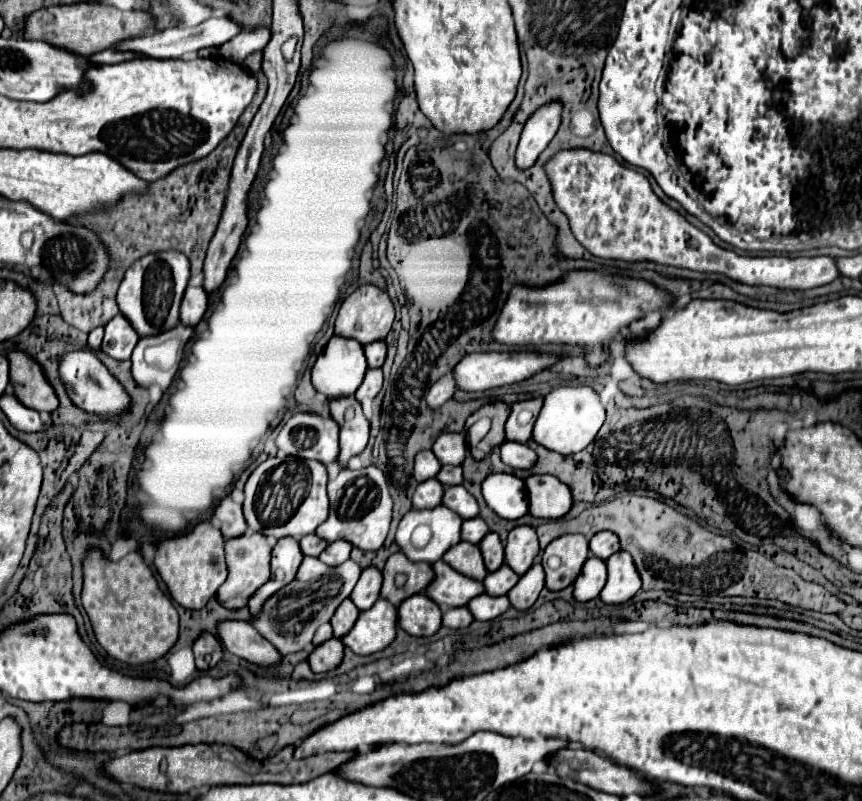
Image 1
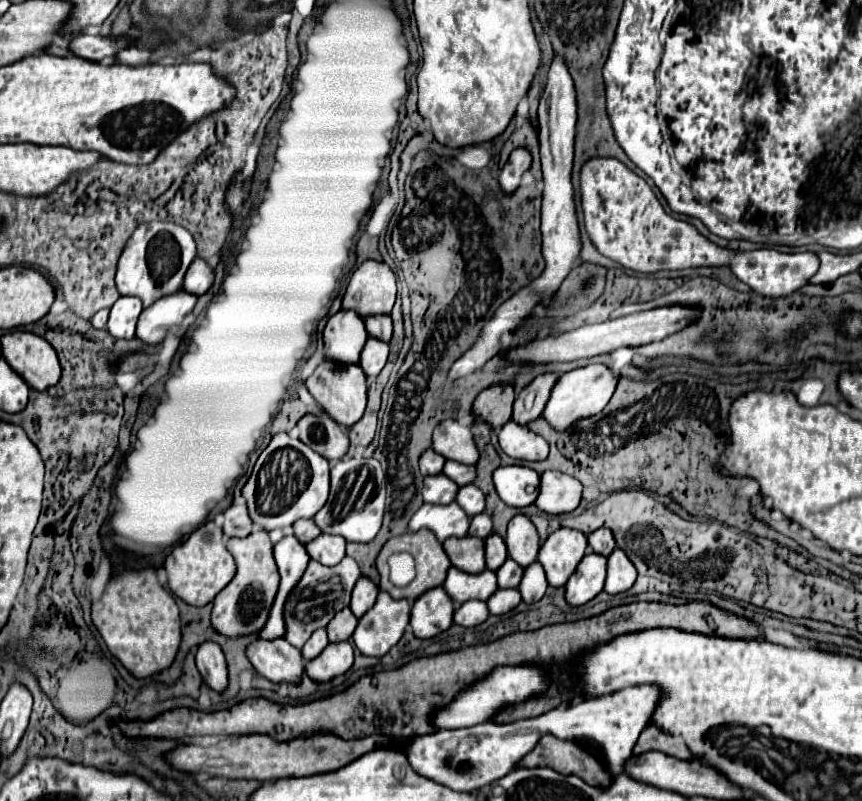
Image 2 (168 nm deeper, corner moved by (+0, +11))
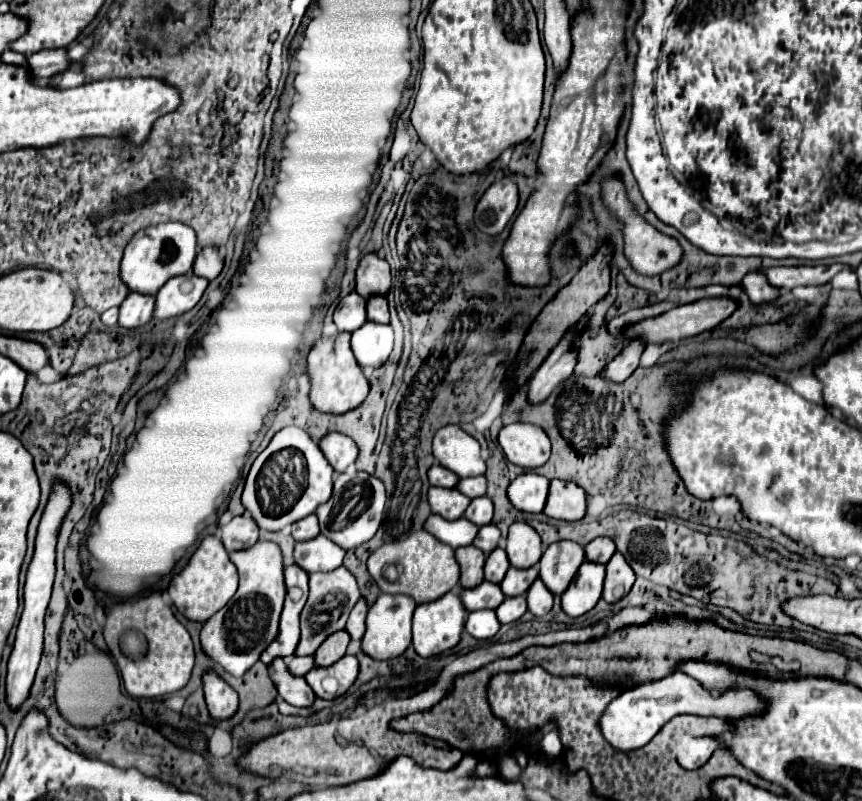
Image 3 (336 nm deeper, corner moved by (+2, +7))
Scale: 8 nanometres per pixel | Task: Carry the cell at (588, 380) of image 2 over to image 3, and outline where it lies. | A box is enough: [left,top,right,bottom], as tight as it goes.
[600,341,646,381]

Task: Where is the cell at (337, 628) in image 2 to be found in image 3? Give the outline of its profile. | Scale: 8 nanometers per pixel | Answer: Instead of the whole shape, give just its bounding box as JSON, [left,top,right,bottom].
[314,631,350,667]

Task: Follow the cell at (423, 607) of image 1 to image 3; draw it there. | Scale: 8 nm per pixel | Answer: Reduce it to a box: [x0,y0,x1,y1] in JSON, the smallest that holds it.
[414,593,468,657]

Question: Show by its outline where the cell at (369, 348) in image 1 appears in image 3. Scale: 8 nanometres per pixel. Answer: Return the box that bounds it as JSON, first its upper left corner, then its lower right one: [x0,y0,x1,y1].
[368,297,388,323]

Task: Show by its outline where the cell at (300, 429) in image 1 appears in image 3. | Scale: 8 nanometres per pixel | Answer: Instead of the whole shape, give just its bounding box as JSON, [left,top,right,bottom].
[318,433,358,473]

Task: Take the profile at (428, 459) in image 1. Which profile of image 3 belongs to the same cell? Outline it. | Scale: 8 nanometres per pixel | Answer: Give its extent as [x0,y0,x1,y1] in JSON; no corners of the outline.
[428,465,460,489]

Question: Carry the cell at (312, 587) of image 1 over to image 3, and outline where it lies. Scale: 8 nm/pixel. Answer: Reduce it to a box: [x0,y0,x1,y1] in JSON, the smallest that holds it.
[296,567,360,655]

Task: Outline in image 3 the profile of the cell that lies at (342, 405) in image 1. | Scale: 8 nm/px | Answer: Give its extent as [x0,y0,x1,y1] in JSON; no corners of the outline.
[308,333,368,413]

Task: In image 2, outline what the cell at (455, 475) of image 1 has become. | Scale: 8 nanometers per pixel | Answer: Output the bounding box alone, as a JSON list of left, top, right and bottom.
[444,461,476,487]

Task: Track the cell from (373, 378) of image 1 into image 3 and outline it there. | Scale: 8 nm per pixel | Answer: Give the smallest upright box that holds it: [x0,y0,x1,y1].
[352,321,394,369]

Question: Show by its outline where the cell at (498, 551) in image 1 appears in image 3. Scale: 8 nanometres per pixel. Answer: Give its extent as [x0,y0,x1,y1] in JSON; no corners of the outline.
[484,549,510,583]

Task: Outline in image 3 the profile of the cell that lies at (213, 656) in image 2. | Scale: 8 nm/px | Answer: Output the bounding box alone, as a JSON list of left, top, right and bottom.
[204,671,238,721]

